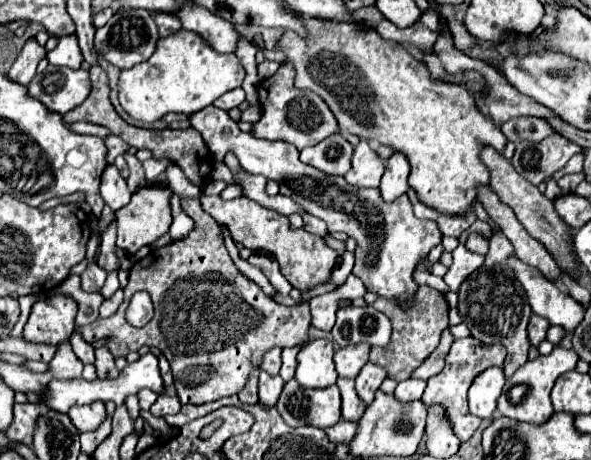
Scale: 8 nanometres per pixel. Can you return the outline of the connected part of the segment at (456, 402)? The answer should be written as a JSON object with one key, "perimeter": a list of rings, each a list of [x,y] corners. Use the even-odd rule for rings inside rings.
{"perimeter":[[[466,337],[466,339],[456,339],[452,343],[452,349],[446,357],[446,367],[442,369],[442,373],[434,375],[428,381],[428,387],[422,395],[422,401],[426,407],[430,405],[442,405],[444,407],[444,415],[448,417],[448,423],[452,425],[452,431],[456,431],[456,437],[460,437],[460,441],[468,441],[472,437],[472,433],[478,429],[480,425],[480,417],[472,415],[468,411],[468,399],[466,399],[466,391],[472,385],[474,377],[478,373],[482,373],[488,367],[502,367],[506,359],[506,349],[502,345],[482,345],[478,339],[474,337]]]}

